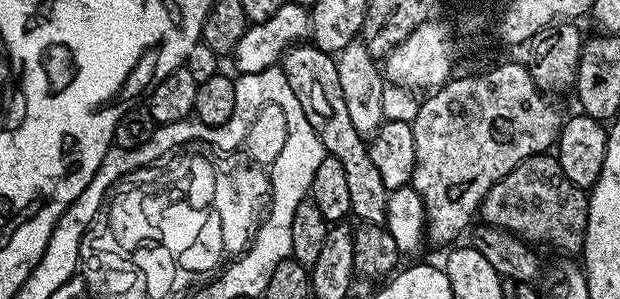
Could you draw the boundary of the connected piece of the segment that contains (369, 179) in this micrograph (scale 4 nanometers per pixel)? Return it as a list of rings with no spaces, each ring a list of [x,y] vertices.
[[[299,42],[282,55],[280,67],[288,78],[288,86],[292,86],[292,94],[296,94],[296,102],[300,102],[304,110],[304,118],[308,118],[312,130],[316,130],[316,138],[320,138],[320,142],[326,148],[326,155],[336,158],[340,161],[340,166],[344,166],[344,179],[348,182],[348,202],[351,213],[355,217],[358,215],[357,219],[361,223],[385,225],[388,189],[384,186],[384,181],[372,162],[367,141],[360,134],[356,134],[356,126],[352,126],[348,105],[344,103],[344,89],[340,87],[337,59],[331,53],[321,52],[319,48],[314,47],[313,43]]]

